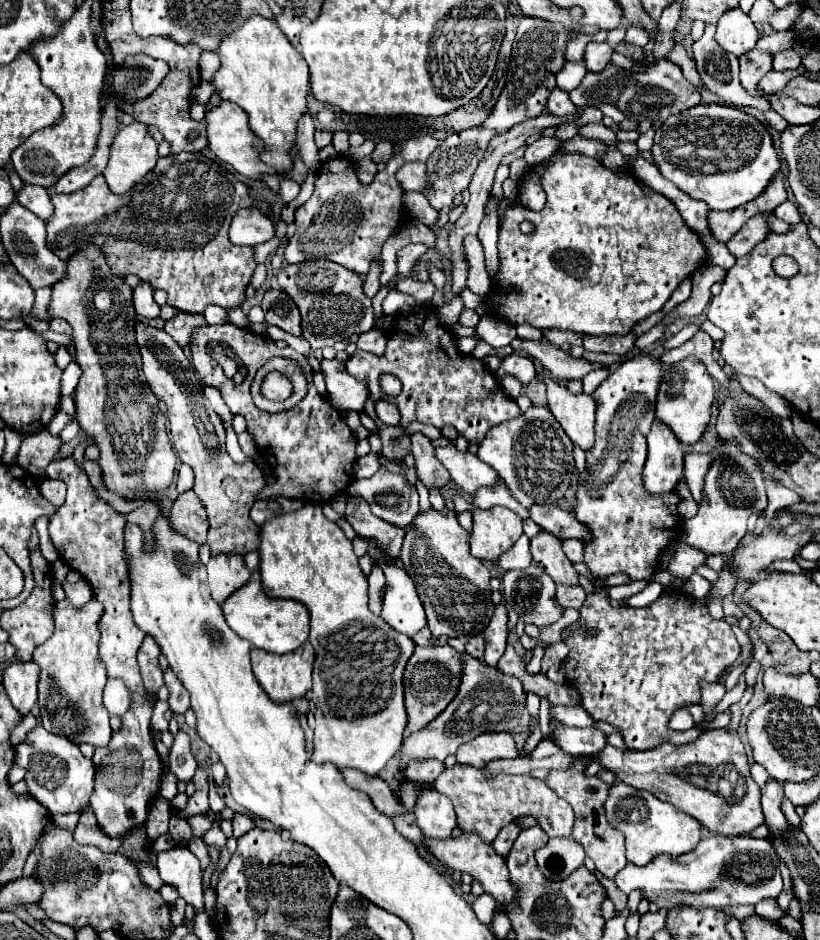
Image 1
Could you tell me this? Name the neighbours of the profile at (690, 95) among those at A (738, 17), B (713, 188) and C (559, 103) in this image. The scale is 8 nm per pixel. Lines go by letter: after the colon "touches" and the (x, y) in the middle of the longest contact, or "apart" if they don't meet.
A: apart
B: touches (682, 111)
C: touches (572, 102)

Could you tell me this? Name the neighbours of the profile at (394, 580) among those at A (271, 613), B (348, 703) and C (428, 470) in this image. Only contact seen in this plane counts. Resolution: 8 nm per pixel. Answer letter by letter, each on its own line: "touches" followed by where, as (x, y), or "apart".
A: apart
B: touches (394, 628)
C: apart

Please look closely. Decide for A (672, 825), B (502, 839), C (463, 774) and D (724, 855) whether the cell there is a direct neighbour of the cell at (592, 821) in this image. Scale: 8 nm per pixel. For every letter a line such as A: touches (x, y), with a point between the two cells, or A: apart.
A: touches (614, 826)
B: apart
C: touches (566, 802)
D: touches (620, 869)

